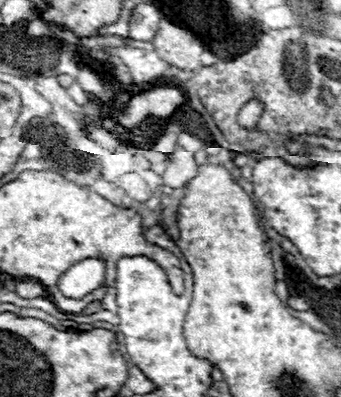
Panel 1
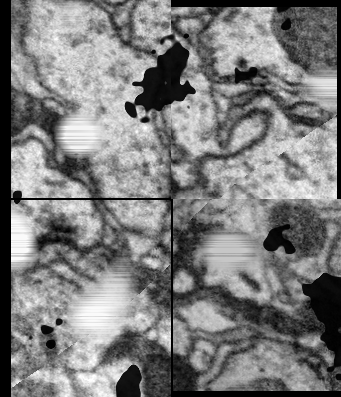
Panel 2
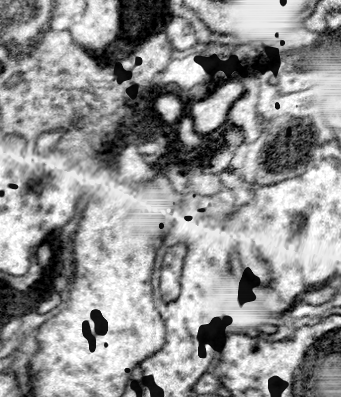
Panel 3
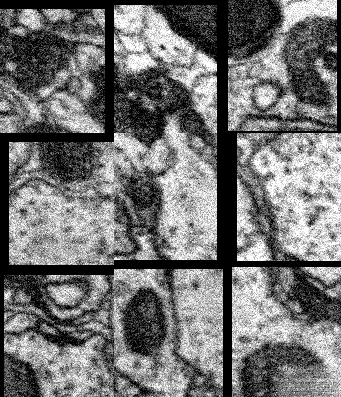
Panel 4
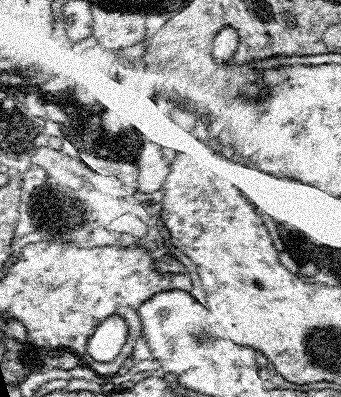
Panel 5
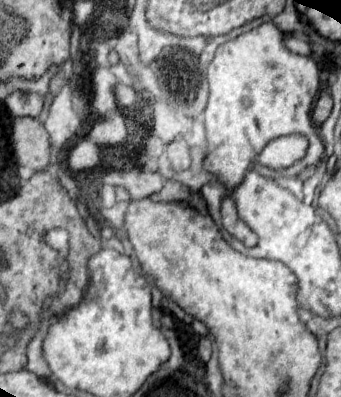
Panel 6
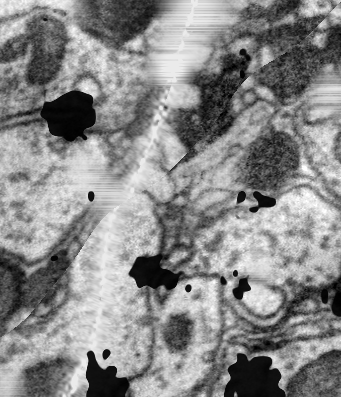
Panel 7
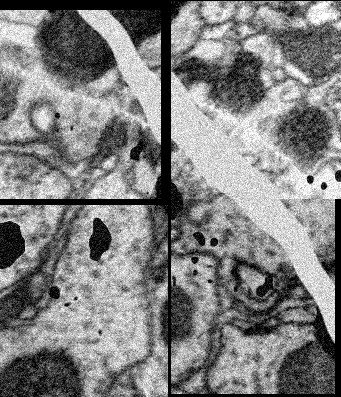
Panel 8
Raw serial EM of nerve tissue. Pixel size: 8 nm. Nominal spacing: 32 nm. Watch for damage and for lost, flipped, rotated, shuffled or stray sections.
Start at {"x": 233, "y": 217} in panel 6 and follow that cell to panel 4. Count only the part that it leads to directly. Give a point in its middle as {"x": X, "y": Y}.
{"x": 38, "y": 235}

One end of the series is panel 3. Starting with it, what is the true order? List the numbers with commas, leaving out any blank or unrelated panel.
3, 2, 6, 1, 5, 7, 8, 4

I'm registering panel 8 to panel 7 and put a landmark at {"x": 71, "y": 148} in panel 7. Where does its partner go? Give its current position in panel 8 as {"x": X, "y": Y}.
{"x": 29, "y": 184}

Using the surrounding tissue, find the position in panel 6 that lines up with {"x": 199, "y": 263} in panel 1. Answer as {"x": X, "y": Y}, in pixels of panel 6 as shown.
{"x": 216, "y": 245}

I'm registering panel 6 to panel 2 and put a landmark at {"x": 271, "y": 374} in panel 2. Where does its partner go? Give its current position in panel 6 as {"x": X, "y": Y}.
{"x": 38, "y": 36}

